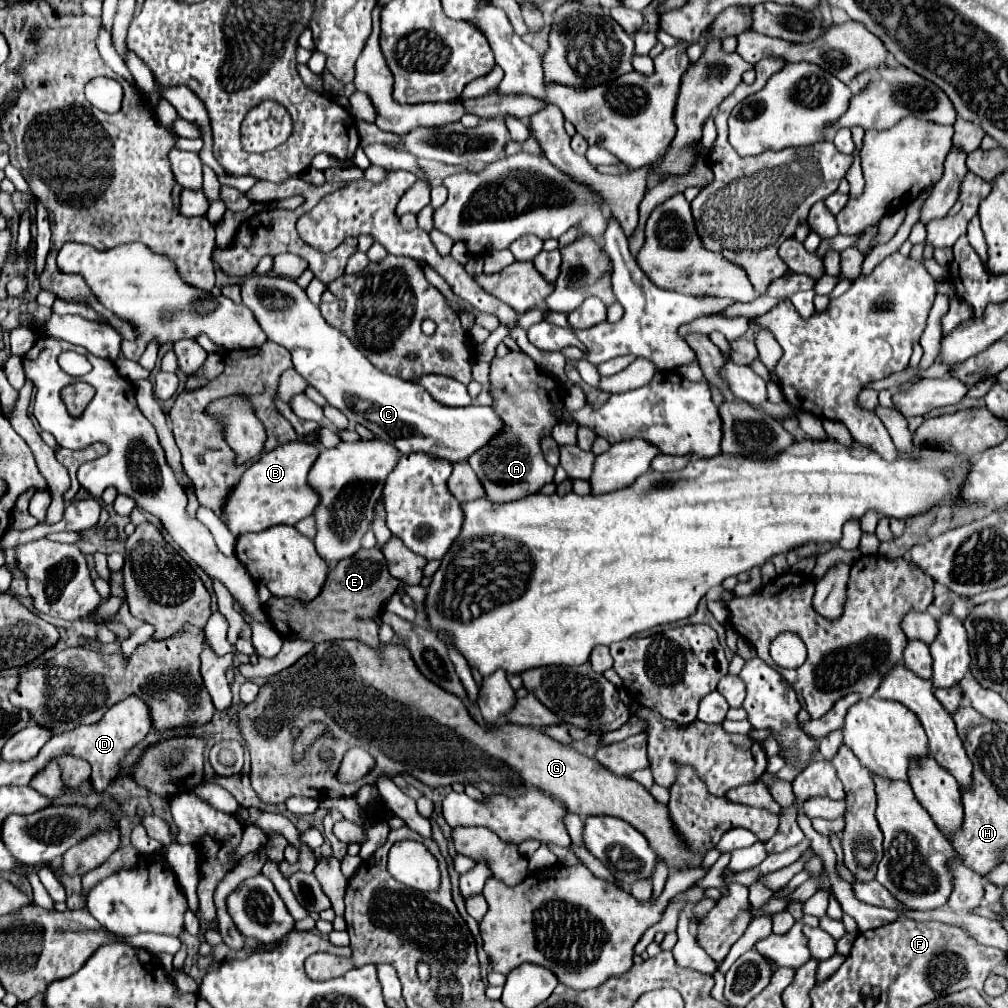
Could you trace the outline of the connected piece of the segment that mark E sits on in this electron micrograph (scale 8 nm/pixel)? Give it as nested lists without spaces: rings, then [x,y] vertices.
[[[360,549],[356,555],[338,561],[326,579],[322,593],[312,603],[300,603],[298,599],[272,597],[264,609],[282,635],[282,639],[308,639],[312,643],[332,639],[358,639],[372,647],[378,647],[378,627],[372,617],[380,613],[382,601],[398,589],[400,581],[388,573],[384,555],[380,549]]]

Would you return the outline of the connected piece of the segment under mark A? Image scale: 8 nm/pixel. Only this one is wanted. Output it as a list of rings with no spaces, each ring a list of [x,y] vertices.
[[[510,351],[506,357],[494,357],[490,367],[490,383],[494,397],[494,411],[504,419],[504,431],[490,439],[476,455],[470,455],[468,463],[480,479],[486,497],[494,503],[506,503],[522,499],[530,493],[540,491],[546,483],[554,479],[554,467],[546,463],[540,449],[542,437],[550,435],[550,429],[560,423],[552,411],[562,405],[562,385],[558,385],[550,375],[538,371],[538,365],[522,353]]]

